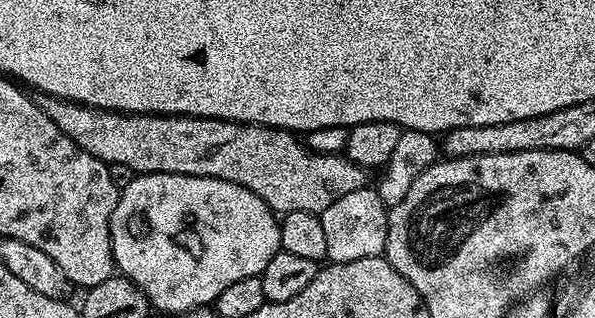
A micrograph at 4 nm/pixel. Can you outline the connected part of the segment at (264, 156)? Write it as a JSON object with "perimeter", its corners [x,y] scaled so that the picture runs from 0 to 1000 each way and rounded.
{"perimeter":[[[84,305],[74,308],[69,333],[72,352],[89,381],[89,393],[96,393],[96,406],[103,406],[103,418],[109,418],[131,462],[143,469],[143,481],[163,494],[176,516],[202,509],[205,519],[217,519],[225,541],[244,550],[250,544],[304,544],[324,557],[358,557],[371,569],[392,569],[392,582],[405,582],[412,594],[432,607],[432,619],[439,619],[439,632],[450,638],[455,660],[464,670],[481,670],[484,664],[541,670],[546,657],[553,657],[553,645],[560,645],[560,632],[566,632],[566,619],[580,619],[580,607],[593,607],[600,594],[618,585],[620,575],[618,541],[585,500],[582,484],[541,487],[536,475],[524,475],[497,415],[466,406],[464,399],[440,399],[437,387],[393,387],[376,374],[339,374],[338,368],[318,368],[316,362],[212,362],[202,349],[171,349],[161,336],[145,336],[139,324],[118,324],[114,311],[89,311]]]}

